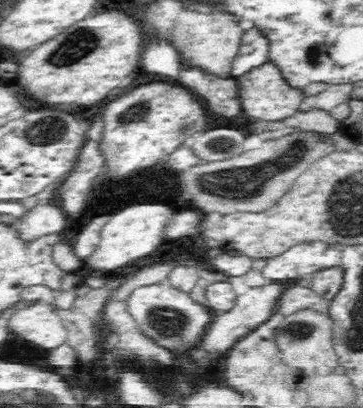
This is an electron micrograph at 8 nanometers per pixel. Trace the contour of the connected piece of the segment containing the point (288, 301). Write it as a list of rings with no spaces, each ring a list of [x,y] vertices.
[[[287,286],[282,290],[276,304],[277,312],[273,314],[277,315],[278,318],[293,316],[300,310],[315,310],[323,314],[327,310],[327,304],[329,301],[321,299],[307,287]]]

